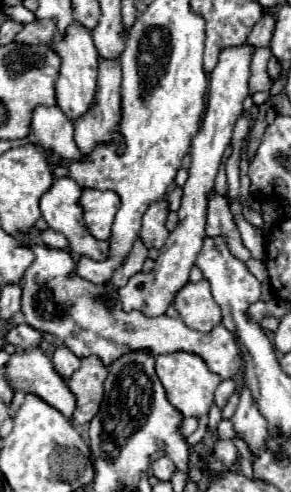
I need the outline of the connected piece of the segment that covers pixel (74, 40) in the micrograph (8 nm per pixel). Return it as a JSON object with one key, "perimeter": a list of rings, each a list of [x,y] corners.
{"perimeter":[[[75,23],[69,27],[67,35],[61,37],[57,43],[51,43],[51,47],[61,55],[61,73],[57,79],[57,103],[61,111],[71,119],[77,121],[87,111],[91,111],[95,95],[97,95],[97,75],[99,75],[99,55],[91,39],[91,31]]]}

